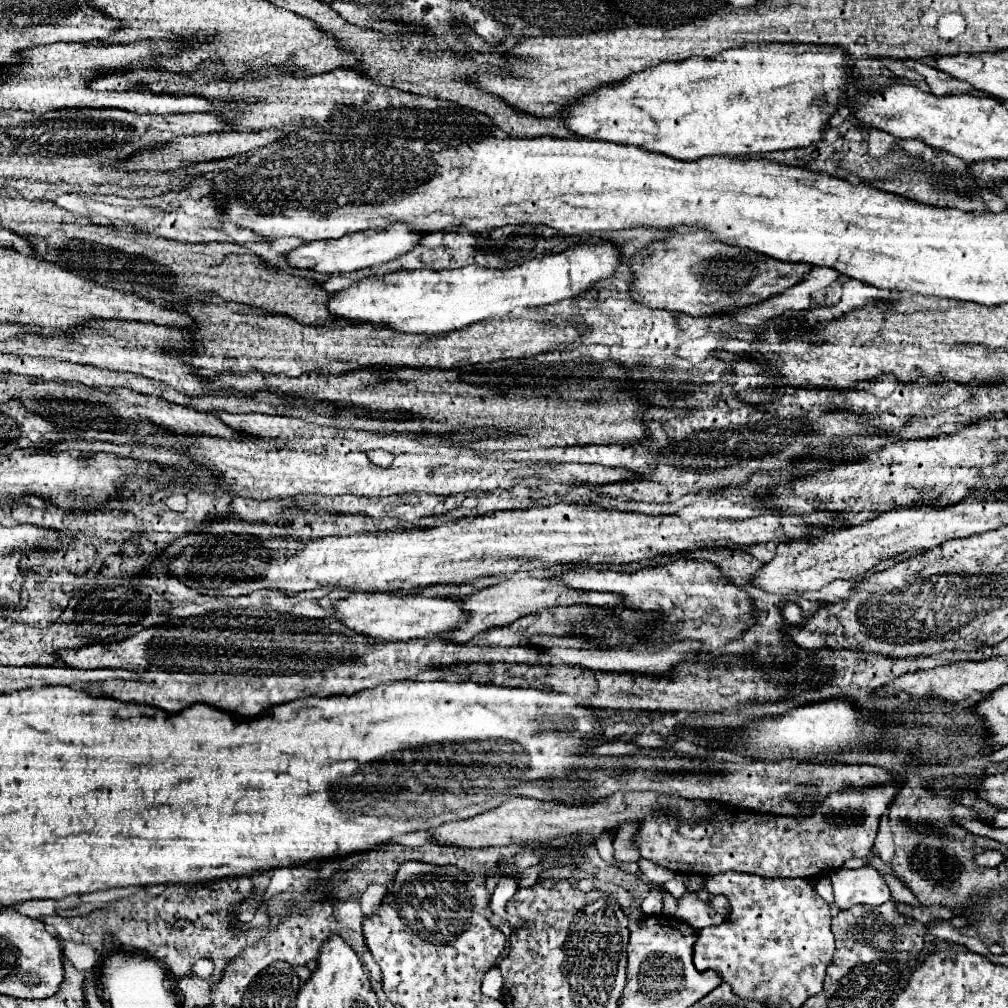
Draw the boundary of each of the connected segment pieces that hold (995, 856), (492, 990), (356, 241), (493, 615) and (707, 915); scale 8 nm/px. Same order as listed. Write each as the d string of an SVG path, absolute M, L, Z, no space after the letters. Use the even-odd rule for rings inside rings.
M984 850L976 856L976 864L986 866L986 868L996 868L1002 862L1004 862L1004 856L1000 852L994 852L994 850Z
M492 968L488 970L488 974L484 976L484 994L490 996L490 998L496 998L496 1000L502 1000L502 976L500 976L500 970L498 968Z
M392 224L384 230L368 230L368 232L356 232L352 236L344 236L340 240L326 240L326 242L312 242L312 244L302 244L296 250L290 250L284 254L286 262L294 268L306 268L314 270L318 274L346 274L346 272L356 272L368 266L378 266L384 262L390 262L412 248L420 244L420 238L424 234L420 232L410 232L406 224Z
M524 578L524 580L504 580L498 582L494 586L486 586L466 598L462 598L462 608L464 612L468 612L468 620L464 624L460 624L460 628L448 632L444 638L450 642L458 642L464 644L468 642L474 634L486 632L488 628L494 626L508 626L514 620L532 614L536 610L542 608L554 608L554 606L572 606L572 604L586 604L586 606L618 606L622 600L618 600L618 596L612 594L604 594L604 592L588 592L588 590L574 590L574 588L566 588L564 584L560 584L558 580L548 580L548 578Z
M692 876L690 878L690 884L686 884L684 896L678 900L676 916L680 920L684 920L688 926L692 926L694 930L700 930L700 928L706 928L706 926L722 924L724 922L724 916L718 914L712 908L710 900L700 900L698 898L698 892L704 890L704 888L706 888L704 880Z

